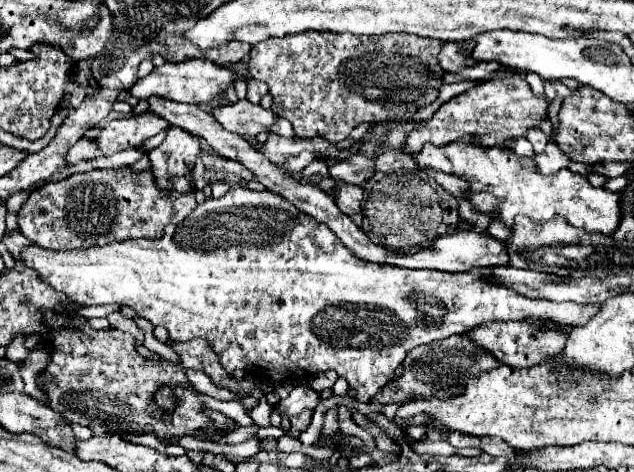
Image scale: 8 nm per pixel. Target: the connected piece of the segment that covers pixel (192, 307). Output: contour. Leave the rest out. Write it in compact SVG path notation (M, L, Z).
M232 187L224 197L220 199L206 199L200 203L180 225L168 225L164 231L162 239L128 239L128 241L116 241L108 243L102 247L90 247L90 249L76 249L76 251L52 251L44 249L38 245L28 245L20 253L20 259L26 267L32 267L44 283L48 283L54 291L64 293L70 303L76 303L80 307L86 305L130 305L140 317L148 319L152 325L162 325L172 341L190 341L196 337L202 337L212 345L212 351L216 351L220 363L224 363L226 371L236 371L242 369L248 375L254 375L254 379L266 381L266 383L278 383L282 379L302 379L302 377L312 377L320 371L336 371L340 377L344 377L352 389L356 389L356 401L368 403L372 395L382 389L396 367L402 363L406 353L418 345L432 343L436 339L446 339L456 333L468 333L472 327L480 327L480 323L488 321L524 321L524 319L540 319L540 321L550 321L558 327L580 327L588 323L596 311L600 311L600 305L580 305L580 303L554 303L554 301L544 301L544 299L530 299L518 291L514 291L510 285L512 283L522 283L532 289L540 289L548 283L560 283L560 281L570 281L570 277L562 277L556 273L546 273L546 271L530 271L530 269L514 269L514 267L498 267L496 279L486 279L484 271L464 271L464 273L444 273L444 271L434 271L434 269L402 269L394 265L378 265L378 263L368 263L358 259L356 255L350 253L350 249L336 239L336 235L328 229L328 225L316 221L314 217L298 211L288 203L282 195L276 195L272 191L252 191L246 187Z

